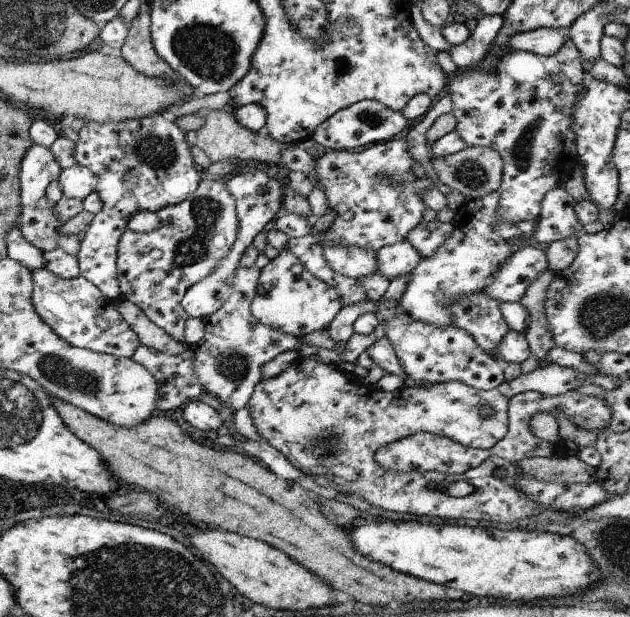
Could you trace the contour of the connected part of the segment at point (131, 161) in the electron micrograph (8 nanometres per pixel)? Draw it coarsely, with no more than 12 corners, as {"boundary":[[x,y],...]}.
{"boundary":[[168,115],[80,128],[76,162],[102,211],[79,273],[121,295],[117,245],[136,213],[198,189],[186,132]]}

